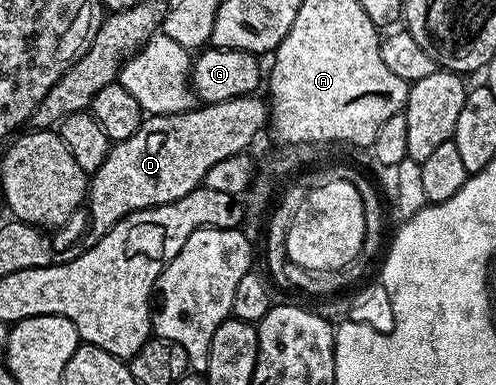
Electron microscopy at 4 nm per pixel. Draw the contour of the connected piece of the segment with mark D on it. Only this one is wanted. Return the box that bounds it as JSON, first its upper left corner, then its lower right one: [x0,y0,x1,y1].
[85,95,269,239]

